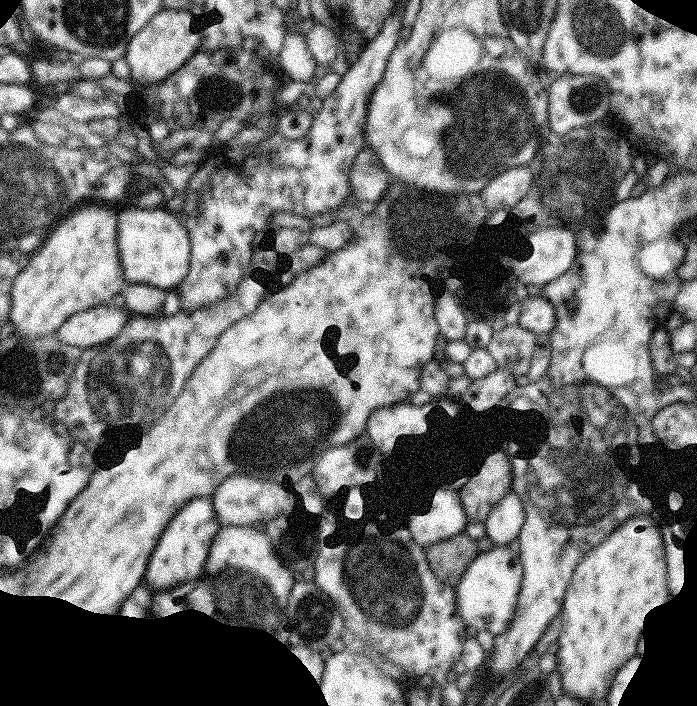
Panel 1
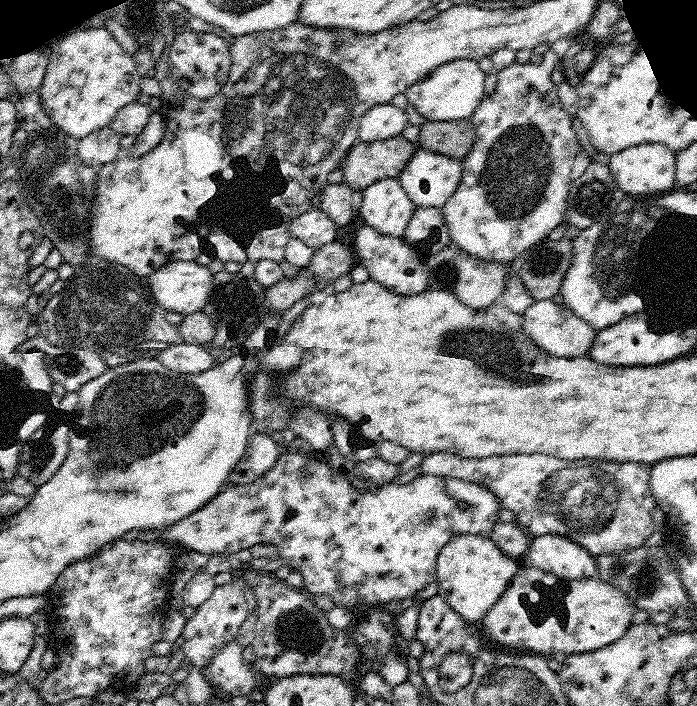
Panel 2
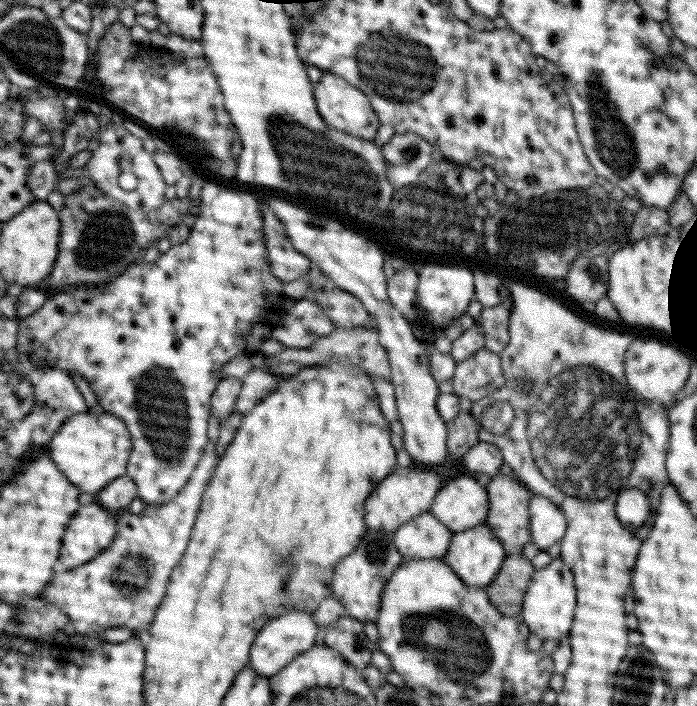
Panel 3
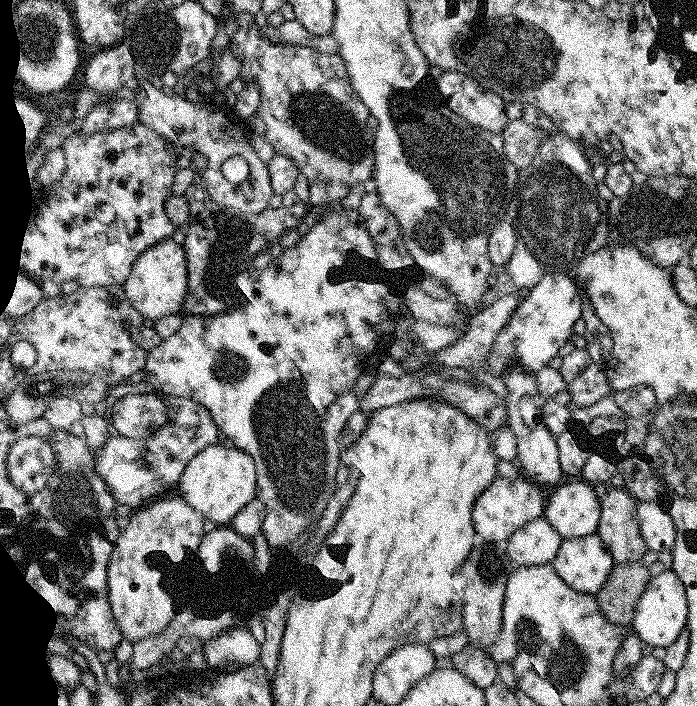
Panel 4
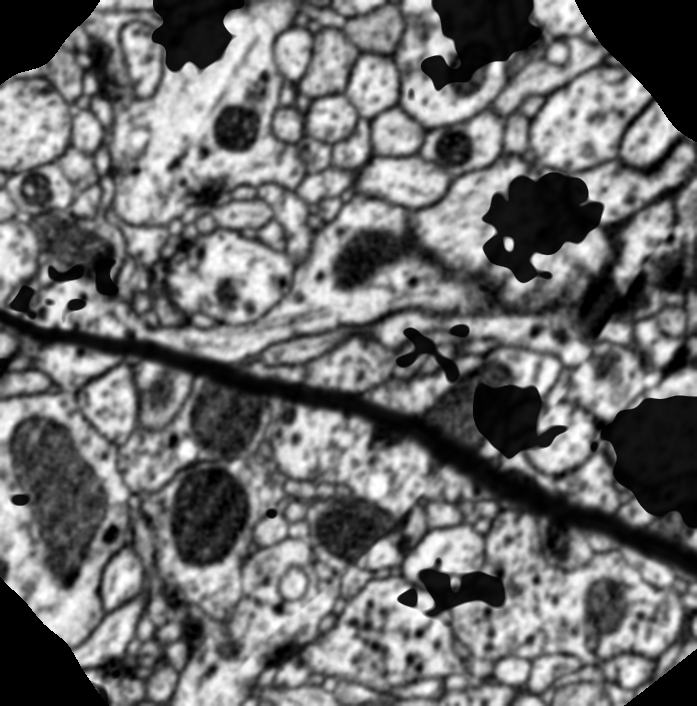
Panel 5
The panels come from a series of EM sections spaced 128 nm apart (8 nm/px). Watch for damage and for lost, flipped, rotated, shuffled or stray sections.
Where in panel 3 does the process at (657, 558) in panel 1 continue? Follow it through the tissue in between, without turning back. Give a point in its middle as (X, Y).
(678, 580)

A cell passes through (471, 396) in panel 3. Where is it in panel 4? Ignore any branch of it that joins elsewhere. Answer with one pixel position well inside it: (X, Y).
(640, 403)

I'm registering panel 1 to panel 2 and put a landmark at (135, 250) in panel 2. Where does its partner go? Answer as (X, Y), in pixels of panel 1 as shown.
(592, 255)

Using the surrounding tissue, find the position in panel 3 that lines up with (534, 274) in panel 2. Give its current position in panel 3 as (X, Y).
(343, 627)

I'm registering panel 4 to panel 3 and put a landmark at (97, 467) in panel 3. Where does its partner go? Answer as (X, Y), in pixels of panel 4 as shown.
(221, 492)

